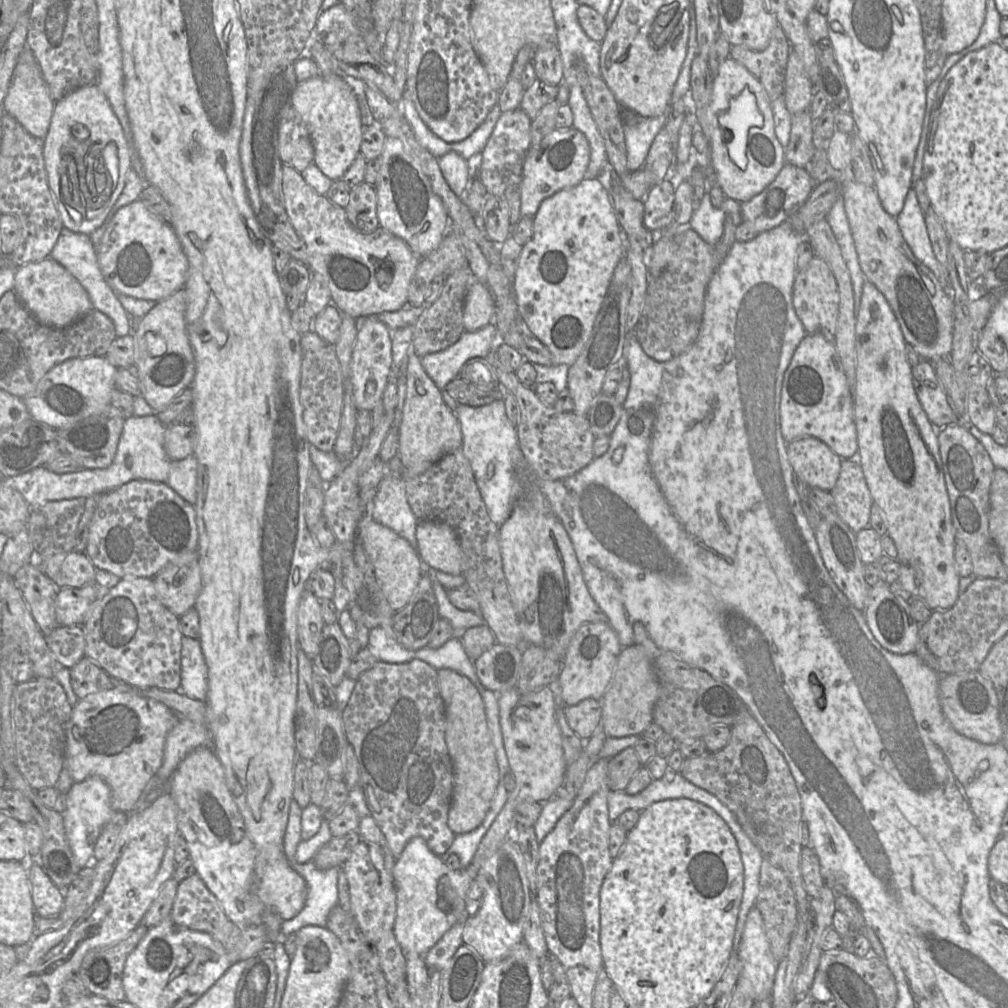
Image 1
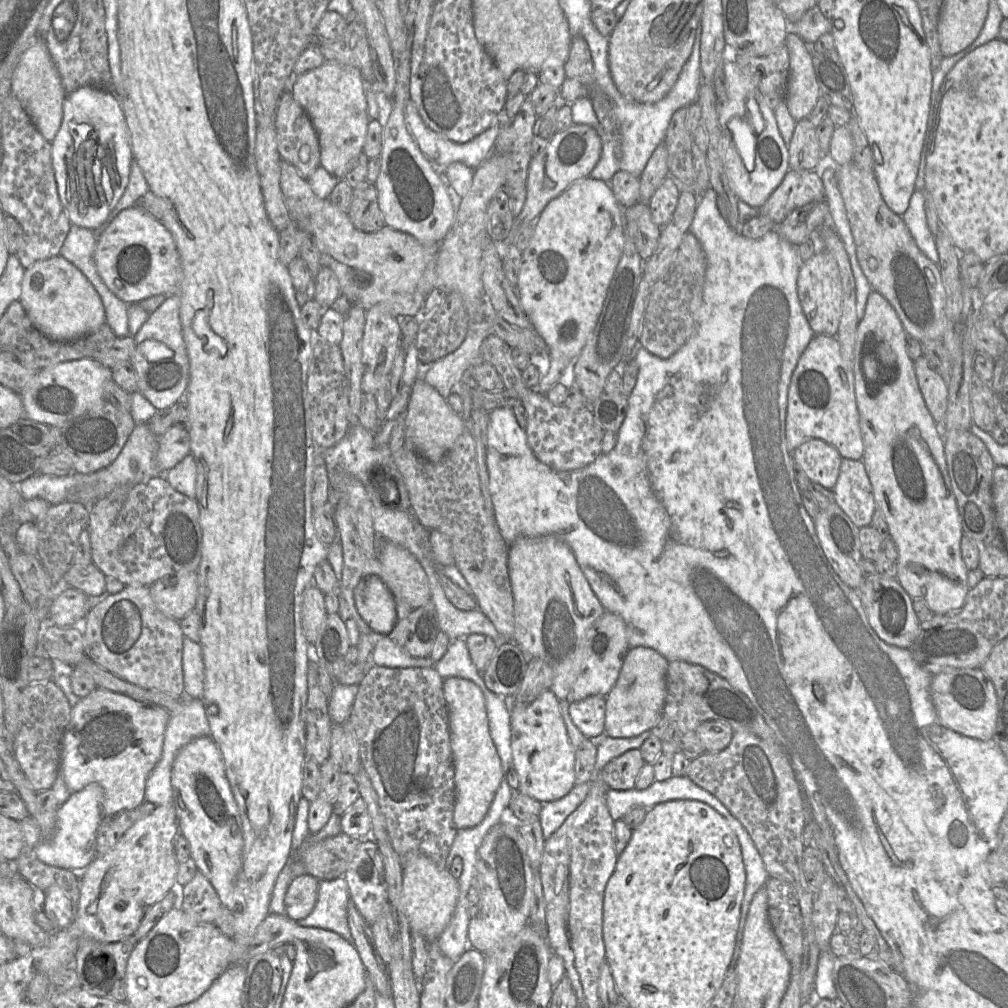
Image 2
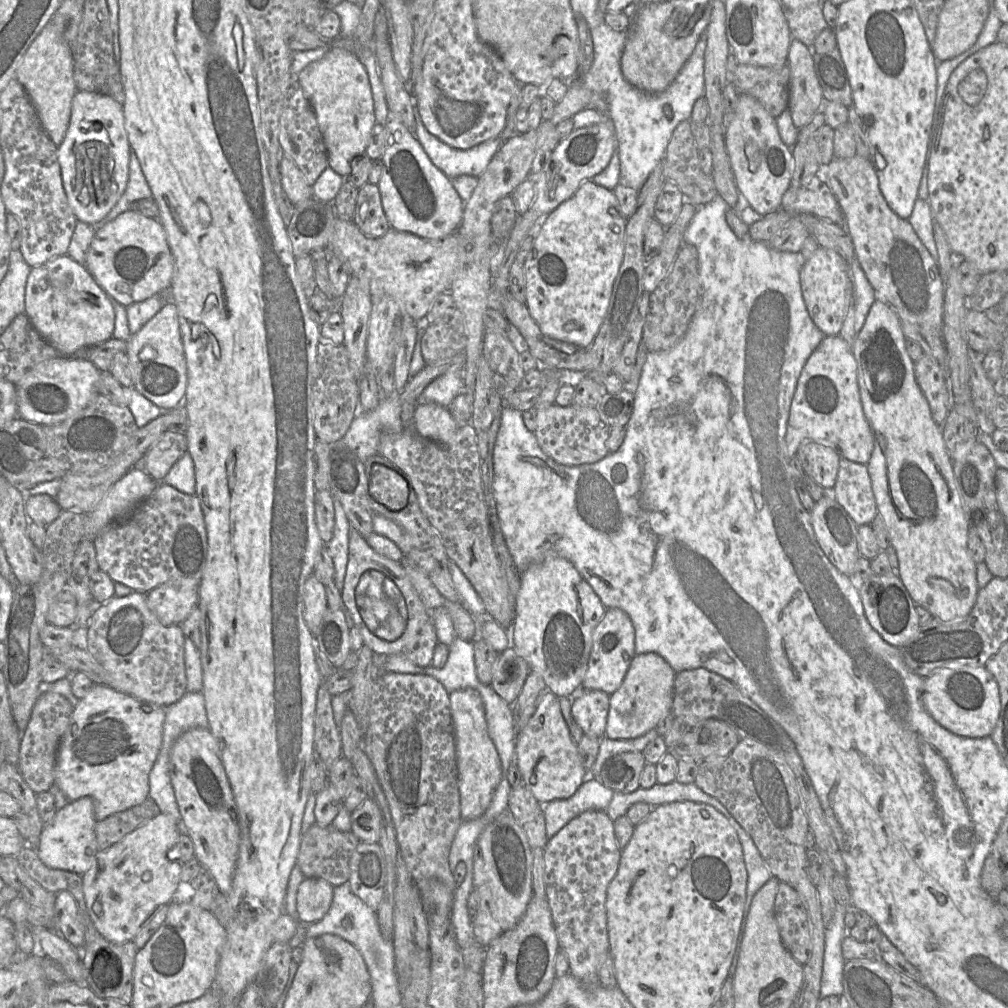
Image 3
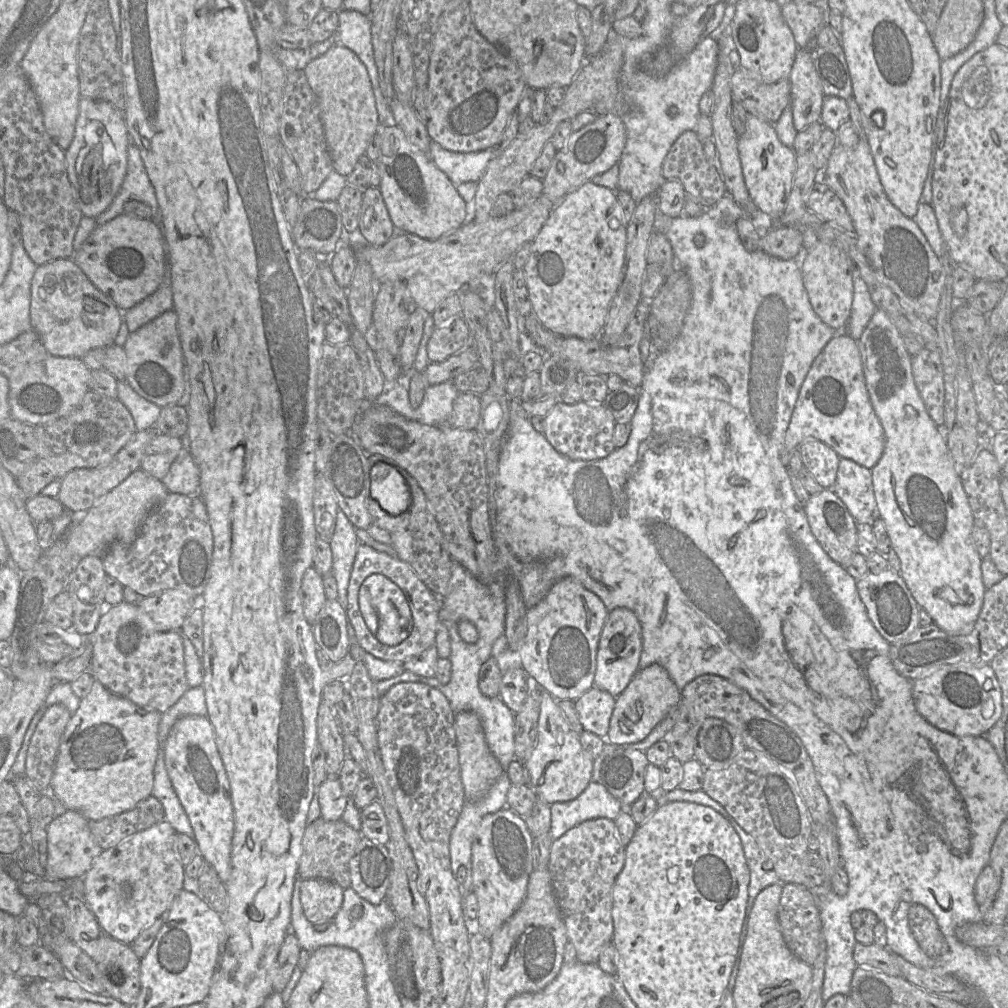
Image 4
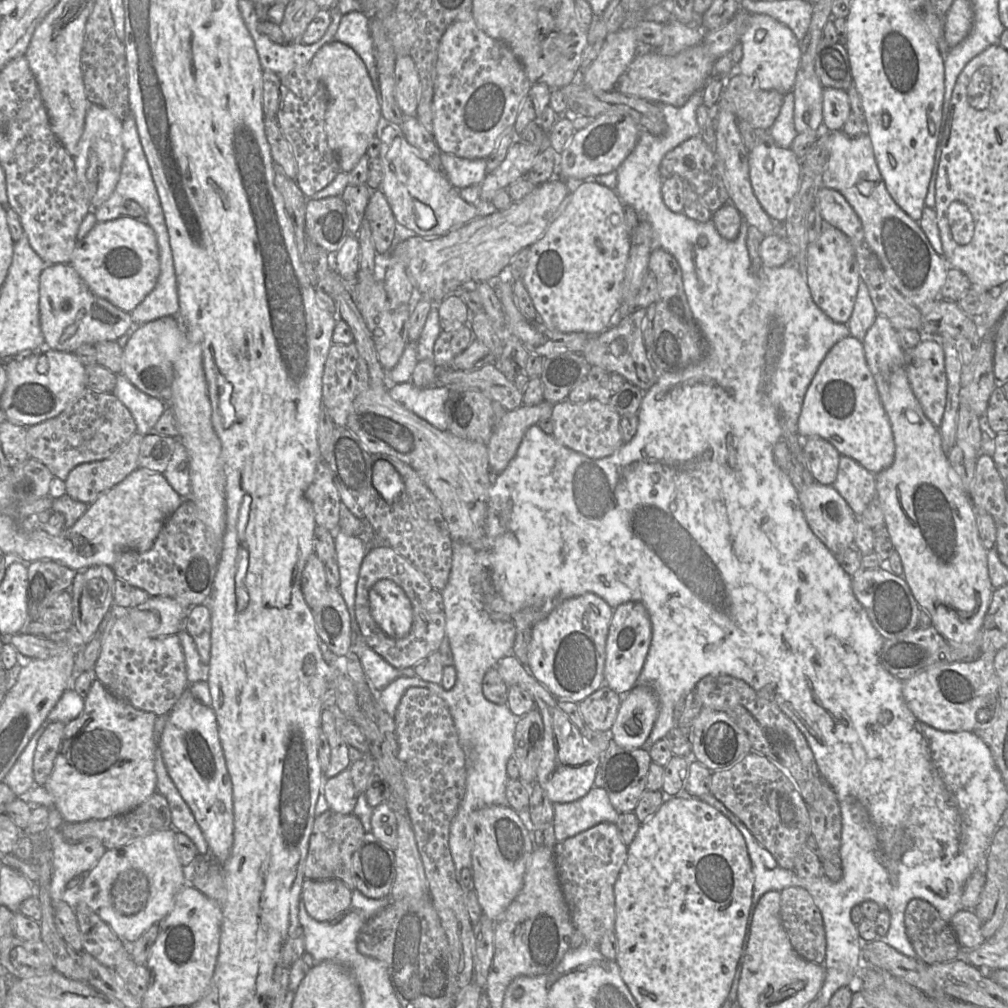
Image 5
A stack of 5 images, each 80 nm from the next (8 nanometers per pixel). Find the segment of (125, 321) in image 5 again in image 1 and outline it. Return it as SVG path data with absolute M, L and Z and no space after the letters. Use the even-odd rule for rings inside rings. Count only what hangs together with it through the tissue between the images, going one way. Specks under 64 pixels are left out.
M50 257L17 267L14 290L28 311L47 326L66 327L94 309L83 286Z

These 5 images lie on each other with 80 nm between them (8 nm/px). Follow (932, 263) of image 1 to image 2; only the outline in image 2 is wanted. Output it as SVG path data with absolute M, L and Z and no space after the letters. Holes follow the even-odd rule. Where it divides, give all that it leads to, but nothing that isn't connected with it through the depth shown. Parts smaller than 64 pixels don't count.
M915 189L909 206L901 217L920 251L933 263L938 264L939 256L934 236L927 223L923 192Z

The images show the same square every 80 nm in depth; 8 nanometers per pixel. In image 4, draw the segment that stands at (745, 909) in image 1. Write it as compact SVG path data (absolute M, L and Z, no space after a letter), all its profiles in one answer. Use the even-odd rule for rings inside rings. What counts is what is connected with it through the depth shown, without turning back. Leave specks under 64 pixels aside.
M734 819L733 821L729 820L729 823L739 835L750 872L746 915L740 936L737 959L733 966L728 983L728 988L730 990L733 990L738 974L740 948L742 948L743 945L747 918L752 908L753 902L761 890L769 885L781 883L781 881L778 875L772 869L772 865L770 864L770 862L767 861L765 854L757 845L755 839L750 834L746 833Z

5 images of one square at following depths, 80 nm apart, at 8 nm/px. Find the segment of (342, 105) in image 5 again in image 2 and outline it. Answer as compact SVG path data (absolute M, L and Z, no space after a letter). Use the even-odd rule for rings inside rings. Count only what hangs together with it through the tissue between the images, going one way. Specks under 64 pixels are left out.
M325 61L293 80L294 99L310 117L320 145L320 166L337 179L342 179L354 167L367 134L370 117L364 79L359 70L336 62Z

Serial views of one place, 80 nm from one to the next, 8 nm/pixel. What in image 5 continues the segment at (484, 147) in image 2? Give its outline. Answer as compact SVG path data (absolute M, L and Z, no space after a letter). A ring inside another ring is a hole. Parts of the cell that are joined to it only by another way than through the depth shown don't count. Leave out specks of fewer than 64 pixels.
M441 151L440 160L443 174L458 190L473 185L479 186L487 174L487 159L465 159Z

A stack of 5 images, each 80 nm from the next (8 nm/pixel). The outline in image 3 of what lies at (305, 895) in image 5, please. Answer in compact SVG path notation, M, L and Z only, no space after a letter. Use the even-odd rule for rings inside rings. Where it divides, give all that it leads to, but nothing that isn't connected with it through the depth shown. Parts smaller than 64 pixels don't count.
M305 878L297 891L297 912L301 922L315 923L324 918L333 900L334 886L324 879Z

